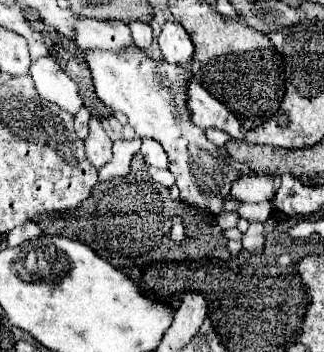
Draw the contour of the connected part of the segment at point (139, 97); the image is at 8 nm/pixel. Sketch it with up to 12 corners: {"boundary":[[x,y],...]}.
{"boundary":[[87,51],[95,93],[169,155],[179,199],[219,215],[235,167],[189,121],[187,65]]}

